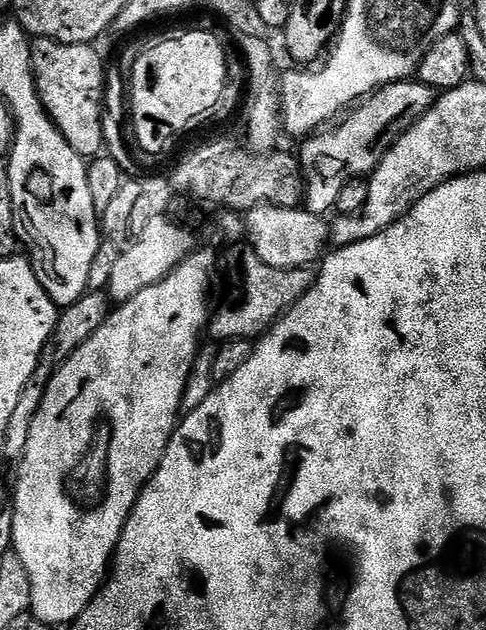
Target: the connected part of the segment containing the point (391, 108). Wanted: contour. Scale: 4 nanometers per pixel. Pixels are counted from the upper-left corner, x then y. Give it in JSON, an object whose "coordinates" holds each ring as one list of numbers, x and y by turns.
{"coordinates":[[420,80,392,82,390,86,374,90,336,124,308,135,302,141,305,143,299,153,301,178,305,182,304,209,312,214,328,215,328,210,336,207,343,184,353,178,365,178,372,174,390,146,395,145,399,136,433,107,434,101,435,92]]}

